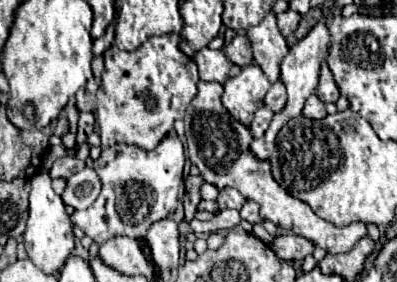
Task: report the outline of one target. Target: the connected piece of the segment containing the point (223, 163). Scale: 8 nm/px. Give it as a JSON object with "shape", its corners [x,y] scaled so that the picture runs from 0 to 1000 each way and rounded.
{"shape":[[[496,291],[496,340],[466,390],[466,489],[471,489],[471,539],[481,574],[501,596],[516,645],[542,652],[547,667],[587,660],[607,681],[617,709],[642,709],[657,730],[657,773],[683,780],[693,801],[713,816],[733,816],[748,837],[783,851],[793,872],[814,879],[829,901],[864,901],[879,894],[914,837],[924,837],[924,794],[889,787],[879,801],[844,801],[814,773],[804,773],[768,716],[738,702],[723,674],[693,652],[683,624],[683,596],[673,567],[652,567],[632,539],[637,482],[627,454],[597,433],[572,383],[557,369],[562,305],[552,291]]]}

